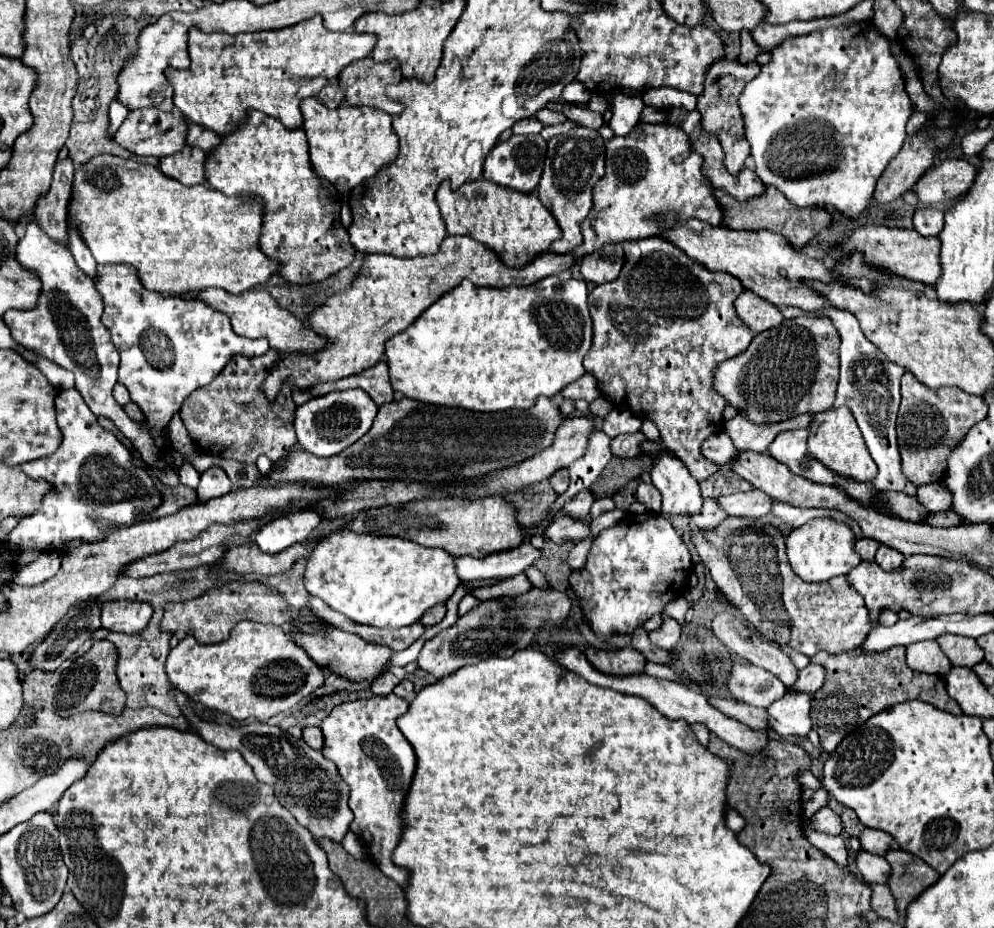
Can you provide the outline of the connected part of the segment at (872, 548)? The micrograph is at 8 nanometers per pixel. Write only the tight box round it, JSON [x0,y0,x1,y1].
[856,537,880,561]

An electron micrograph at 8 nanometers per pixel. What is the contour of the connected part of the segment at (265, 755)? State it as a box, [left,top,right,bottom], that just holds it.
[172,687,352,841]

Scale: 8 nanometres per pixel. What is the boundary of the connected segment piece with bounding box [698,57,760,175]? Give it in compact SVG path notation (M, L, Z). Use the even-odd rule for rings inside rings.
M720 59L716 61L704 81L704 91L702 95L698 95L698 111L702 113L702 127L706 131L712 131L714 135L718 135L722 147L724 147L724 165L726 169L736 175L744 163L746 157L750 155L750 147L748 147L748 139L744 139L744 121L740 119L740 107L738 107L738 97L740 91L746 87L748 81L752 81L756 75L760 73L760 65L756 61L752 63L740 63L738 59Z

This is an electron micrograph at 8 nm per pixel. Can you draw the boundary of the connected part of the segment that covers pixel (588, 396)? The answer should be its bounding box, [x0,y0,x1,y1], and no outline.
[562,375,600,403]

